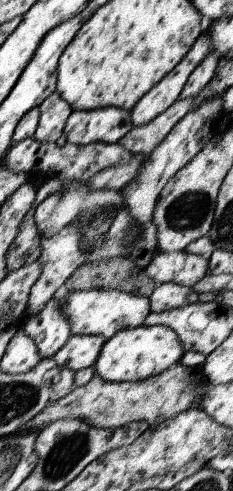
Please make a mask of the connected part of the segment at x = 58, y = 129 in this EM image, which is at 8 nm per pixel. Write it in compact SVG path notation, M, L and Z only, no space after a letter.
M54 92L42 102L38 110L41 115L33 137L38 142L55 143L62 136L73 108L57 92Z

